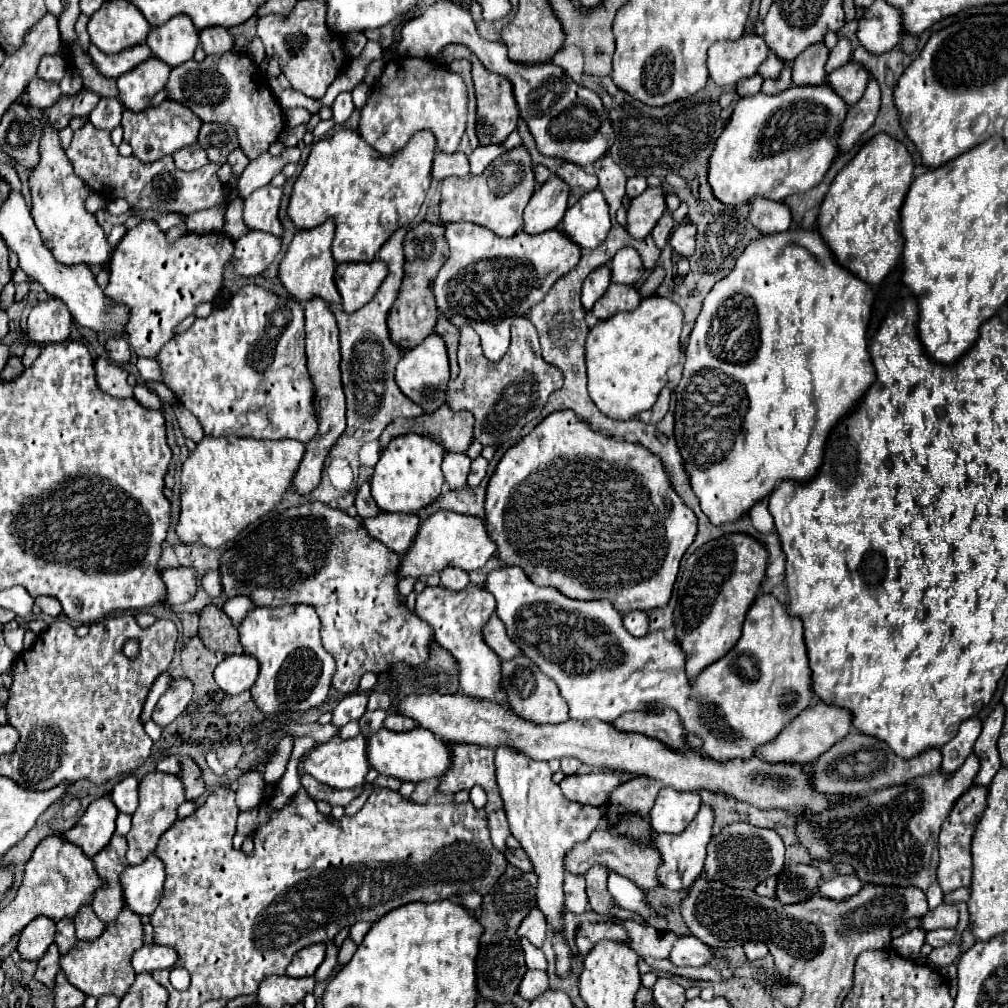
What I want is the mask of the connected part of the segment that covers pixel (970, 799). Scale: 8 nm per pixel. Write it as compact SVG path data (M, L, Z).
M970 787L952 807L950 815L946 817L942 831L940 831L940 867L938 867L938 883L942 891L954 891L958 887L968 887L972 879L972 855L970 855L970 843L976 829L976 823L980 821L984 809L986 809L986 787Z

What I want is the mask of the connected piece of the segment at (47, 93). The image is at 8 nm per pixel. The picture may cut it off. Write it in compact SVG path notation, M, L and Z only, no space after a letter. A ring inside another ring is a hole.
M32 79L30 85L26 87L26 97L30 101L30 105L34 103L34 107L38 109L46 109L52 107L58 99L60 99L60 85L52 83L52 81L40 81L40 79Z

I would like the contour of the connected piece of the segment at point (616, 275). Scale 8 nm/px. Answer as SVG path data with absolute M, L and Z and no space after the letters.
M632 247L620 249L614 259L610 261L610 273L612 273L612 283L626 283L634 285L644 273L644 265L640 261L640 255Z

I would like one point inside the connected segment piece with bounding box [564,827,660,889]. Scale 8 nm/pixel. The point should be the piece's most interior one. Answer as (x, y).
(638, 864)

